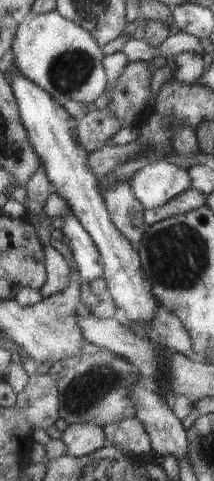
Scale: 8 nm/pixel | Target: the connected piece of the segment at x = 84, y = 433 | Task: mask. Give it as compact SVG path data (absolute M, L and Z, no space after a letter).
M70 423L62 432L61 439L69 455L81 457L92 454L104 446L106 432L103 427L93 423Z

